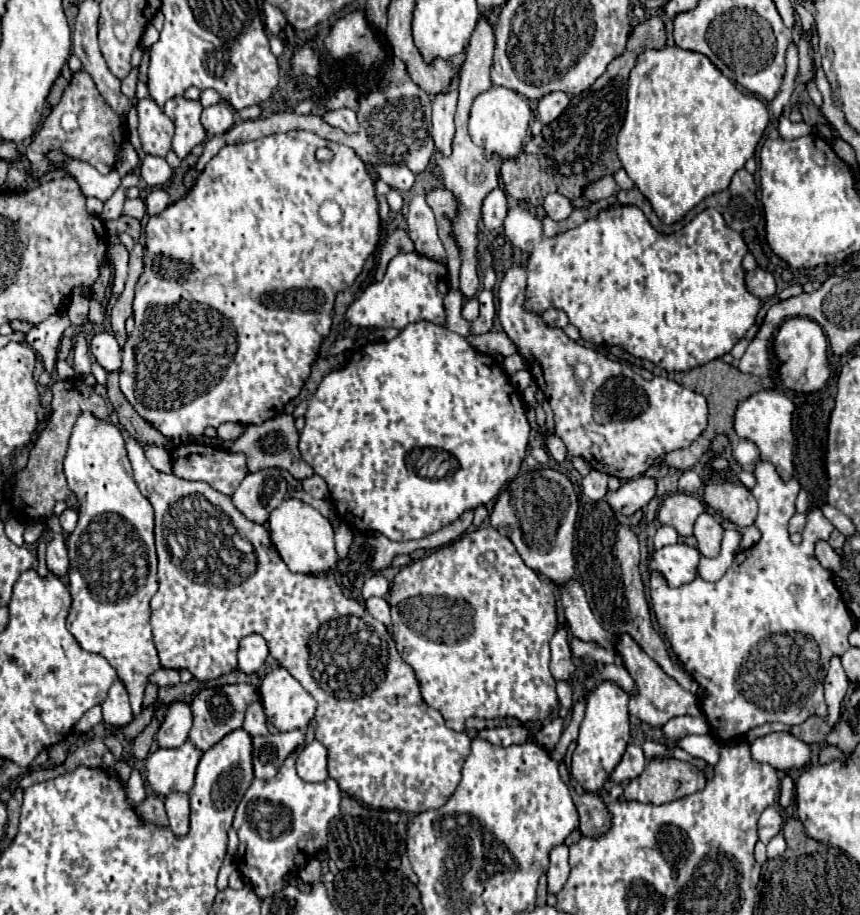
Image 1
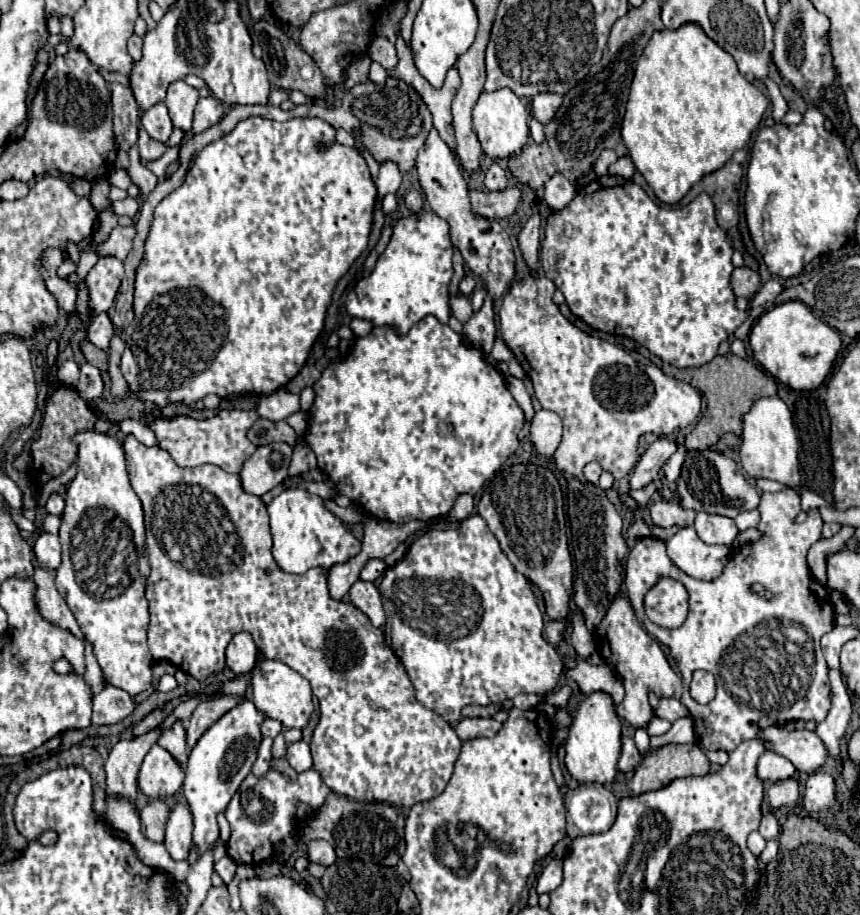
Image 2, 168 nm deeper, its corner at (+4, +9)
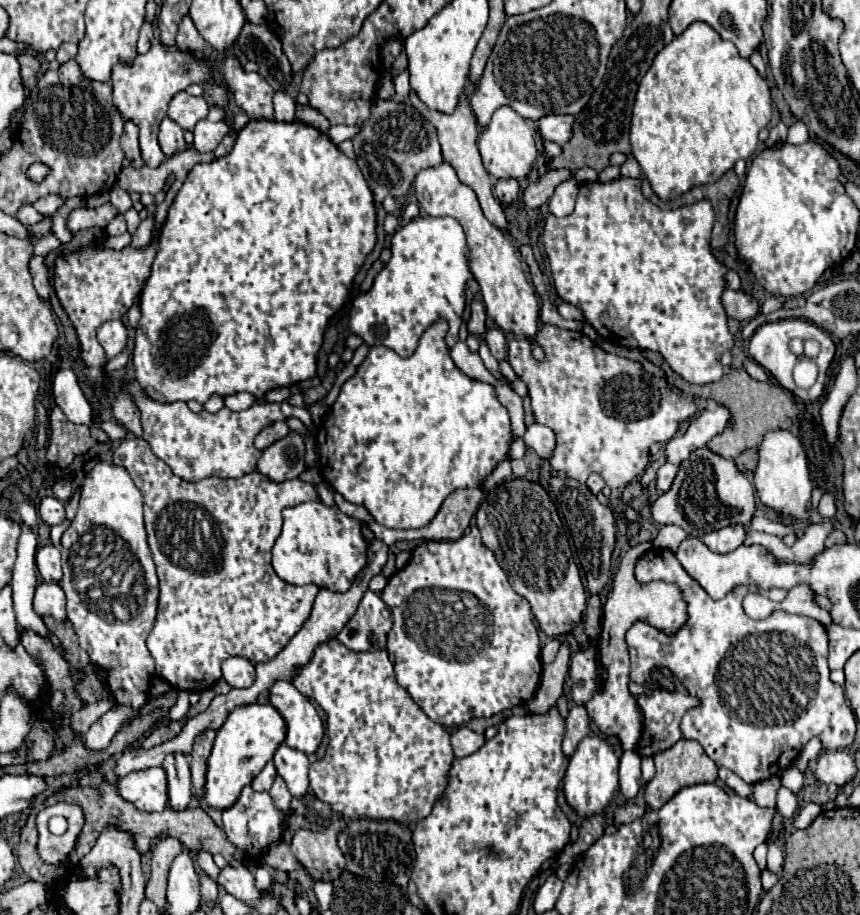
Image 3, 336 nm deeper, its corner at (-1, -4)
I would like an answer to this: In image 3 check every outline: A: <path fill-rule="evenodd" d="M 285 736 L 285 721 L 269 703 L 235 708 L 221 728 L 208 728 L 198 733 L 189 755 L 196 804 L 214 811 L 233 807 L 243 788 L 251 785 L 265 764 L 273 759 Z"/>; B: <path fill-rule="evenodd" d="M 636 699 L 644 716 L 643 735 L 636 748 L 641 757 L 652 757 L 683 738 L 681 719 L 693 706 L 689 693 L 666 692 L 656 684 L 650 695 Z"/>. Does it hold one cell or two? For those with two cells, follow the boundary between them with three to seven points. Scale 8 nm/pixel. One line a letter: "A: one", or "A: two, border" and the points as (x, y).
A: two, border (216, 729), (215, 737), (206, 760), (203, 787), (201, 794), (196, 799)
B: one

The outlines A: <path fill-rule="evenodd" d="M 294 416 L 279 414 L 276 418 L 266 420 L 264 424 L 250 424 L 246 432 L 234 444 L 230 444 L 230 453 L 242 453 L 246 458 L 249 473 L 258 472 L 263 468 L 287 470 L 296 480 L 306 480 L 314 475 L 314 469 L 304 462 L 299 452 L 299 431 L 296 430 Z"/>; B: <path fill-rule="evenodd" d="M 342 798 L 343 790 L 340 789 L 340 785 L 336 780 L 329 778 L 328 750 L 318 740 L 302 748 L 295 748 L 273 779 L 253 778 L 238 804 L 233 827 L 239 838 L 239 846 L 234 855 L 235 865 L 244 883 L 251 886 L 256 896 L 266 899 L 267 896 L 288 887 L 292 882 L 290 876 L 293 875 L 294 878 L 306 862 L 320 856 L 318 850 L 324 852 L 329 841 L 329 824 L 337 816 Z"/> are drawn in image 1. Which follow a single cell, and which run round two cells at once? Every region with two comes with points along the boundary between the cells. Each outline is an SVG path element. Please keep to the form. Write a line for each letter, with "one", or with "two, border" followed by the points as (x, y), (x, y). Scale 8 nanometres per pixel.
A: one
B: two, border (301, 748), (295, 761), (296, 772), (305, 781), (321, 781), (328, 778)

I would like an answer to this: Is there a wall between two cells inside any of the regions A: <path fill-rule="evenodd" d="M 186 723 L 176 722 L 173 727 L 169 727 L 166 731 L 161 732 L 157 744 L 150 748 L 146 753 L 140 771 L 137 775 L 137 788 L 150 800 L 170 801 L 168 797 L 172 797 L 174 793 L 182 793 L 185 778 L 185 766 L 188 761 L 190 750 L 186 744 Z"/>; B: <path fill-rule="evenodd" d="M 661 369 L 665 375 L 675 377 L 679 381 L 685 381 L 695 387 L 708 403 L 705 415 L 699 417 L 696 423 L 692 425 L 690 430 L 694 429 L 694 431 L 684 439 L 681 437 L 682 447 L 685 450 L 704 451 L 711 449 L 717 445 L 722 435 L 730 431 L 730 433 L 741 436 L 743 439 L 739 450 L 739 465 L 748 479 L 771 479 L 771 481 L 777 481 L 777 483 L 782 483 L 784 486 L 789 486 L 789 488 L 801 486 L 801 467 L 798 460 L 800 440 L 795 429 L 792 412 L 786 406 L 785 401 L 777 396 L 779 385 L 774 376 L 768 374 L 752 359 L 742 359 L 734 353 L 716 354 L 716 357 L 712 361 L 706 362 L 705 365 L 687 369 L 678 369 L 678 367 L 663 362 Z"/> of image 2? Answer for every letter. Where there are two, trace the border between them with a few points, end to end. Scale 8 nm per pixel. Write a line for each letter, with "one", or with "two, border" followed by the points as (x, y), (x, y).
A: two, border (156, 744), (165, 748), (178, 763), (184, 766)
B: two, border (776, 396), (763, 396), (751, 405), (749, 411), (742, 418), (741, 436)

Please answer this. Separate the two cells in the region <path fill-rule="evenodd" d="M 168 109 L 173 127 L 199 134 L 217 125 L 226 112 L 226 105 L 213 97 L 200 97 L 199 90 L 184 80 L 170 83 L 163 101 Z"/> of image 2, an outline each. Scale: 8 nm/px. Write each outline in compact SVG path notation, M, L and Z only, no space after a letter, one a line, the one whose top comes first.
M184 80L170 83L163 102L168 109L173 127L191 132L193 112L199 99L199 90L186 84Z
M200 97L193 112L191 134L199 134L208 128L217 125L226 112L226 105L213 97Z

